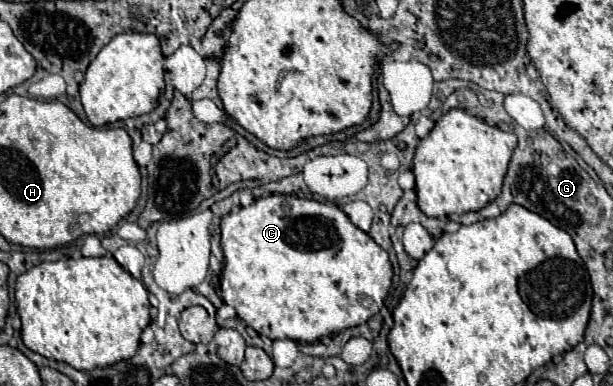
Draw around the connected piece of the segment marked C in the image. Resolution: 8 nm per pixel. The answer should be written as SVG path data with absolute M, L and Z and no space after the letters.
M270 194L246 208L234 208L222 218L220 230L224 252L220 296L250 328L270 340L290 338L294 342L314 342L322 336L360 326L382 308L390 290L392 266L388 254L366 232L354 228L336 204Z

